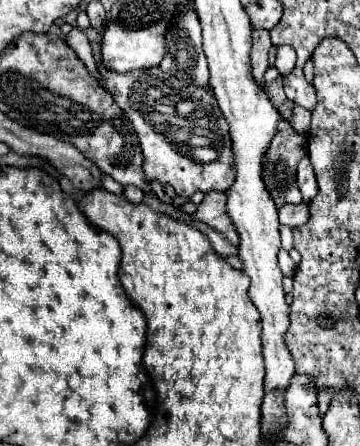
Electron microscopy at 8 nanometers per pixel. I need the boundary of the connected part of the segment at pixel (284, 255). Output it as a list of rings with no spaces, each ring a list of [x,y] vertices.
[[[285,249],[279,251],[279,265],[281,265],[281,271],[283,271],[285,275],[293,275],[295,269],[297,269],[297,265],[293,263],[293,259],[289,257],[289,253],[287,253]]]

